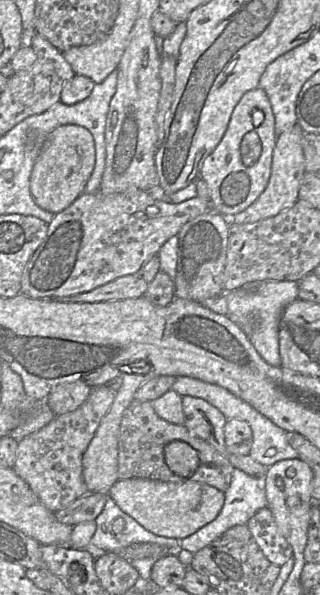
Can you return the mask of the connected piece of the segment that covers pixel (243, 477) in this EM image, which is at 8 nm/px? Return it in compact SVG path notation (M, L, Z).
M234 468L231 484L224 493L224 505L219 515L213 521L197 530L192 535L181 539L181 549L195 554L233 526L247 525L248 521L255 515L258 510L267 506L265 477L253 477L237 468Z

